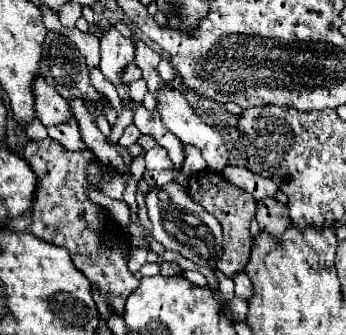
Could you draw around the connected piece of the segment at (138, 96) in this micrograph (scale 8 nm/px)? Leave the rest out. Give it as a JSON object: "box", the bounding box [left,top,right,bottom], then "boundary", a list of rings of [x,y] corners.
{"box":[127,78,149,104],"boundary":[[[141,78],[141,80],[135,80],[135,82],[127,84],[127,92],[129,92],[129,96],[131,96],[131,100],[133,100],[133,102],[141,104],[141,102],[143,102],[143,98],[145,98],[145,94],[147,94],[149,90],[147,90],[145,80]]]}

